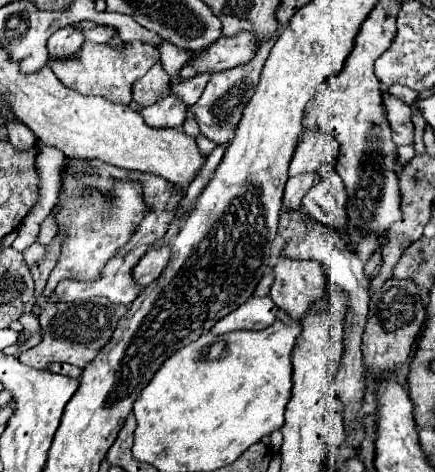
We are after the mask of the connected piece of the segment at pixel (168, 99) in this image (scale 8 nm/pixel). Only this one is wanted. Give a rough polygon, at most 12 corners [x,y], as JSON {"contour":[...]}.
{"contour":[[172,94],[142,108],[146,124],[180,128],[188,112]]}

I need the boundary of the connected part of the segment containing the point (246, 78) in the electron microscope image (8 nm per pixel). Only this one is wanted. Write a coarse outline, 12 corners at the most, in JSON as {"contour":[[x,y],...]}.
{"contour":[[274,46],[216,72],[190,108],[200,134],[226,146]]}

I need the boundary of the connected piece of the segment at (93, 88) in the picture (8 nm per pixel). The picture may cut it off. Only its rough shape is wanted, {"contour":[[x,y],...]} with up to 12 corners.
{"contour":[[84,42],[76,62],[48,66],[84,96],[132,102],[158,60],[144,42]]}

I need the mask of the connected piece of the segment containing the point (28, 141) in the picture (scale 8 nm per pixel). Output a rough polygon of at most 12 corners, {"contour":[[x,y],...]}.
{"contour":[[8,120],[8,138],[16,150],[36,144],[36,136],[22,122]]}

